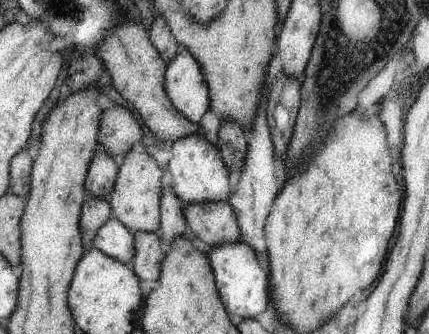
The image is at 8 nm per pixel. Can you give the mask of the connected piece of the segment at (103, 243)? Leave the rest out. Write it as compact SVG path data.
M113 215L100 228L92 245L96 250L104 251L110 258L124 264L132 262L136 256L134 232L128 230L128 227Z

